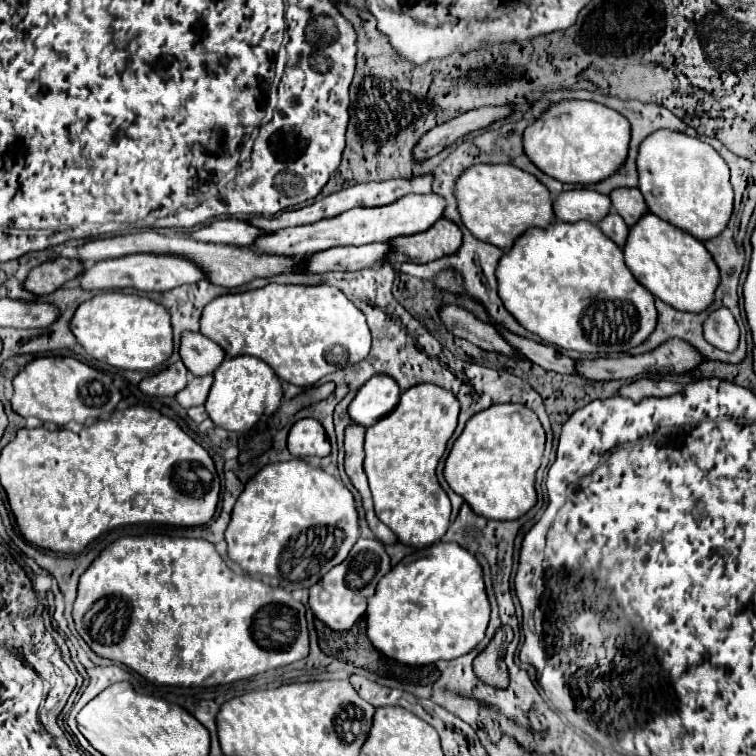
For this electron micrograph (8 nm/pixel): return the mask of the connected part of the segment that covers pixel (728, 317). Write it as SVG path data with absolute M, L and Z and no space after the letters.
M717 309L705 321L705 339L721 351L735 351L739 345L739 327L729 309Z

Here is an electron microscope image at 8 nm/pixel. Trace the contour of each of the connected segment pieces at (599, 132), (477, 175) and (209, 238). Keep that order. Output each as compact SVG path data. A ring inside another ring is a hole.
M561 101L551 105L525 129L523 145L529 159L547 175L571 185L593 185L615 175L631 143L631 125L621 113L593 101Z
M475 165L457 181L459 213L465 227L481 241L509 249L529 227L547 227L553 223L553 197L535 175L515 165Z
M231 217L231 219L219 219L207 227L201 227L191 237L207 243L227 243L237 247L249 247L261 235L265 235L263 229L249 225L249 221Z

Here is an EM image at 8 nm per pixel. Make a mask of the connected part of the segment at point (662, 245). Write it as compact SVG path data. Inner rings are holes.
M649 213L641 219L641 223L631 227L629 241L625 243L623 253L625 263L629 265L637 281L673 309L701 313L715 301L719 269L711 253L693 235L677 229L675 225L669 225L657 215Z

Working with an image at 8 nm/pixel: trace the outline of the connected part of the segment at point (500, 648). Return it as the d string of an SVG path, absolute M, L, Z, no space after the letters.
M507 625L499 627L495 637L491 639L491 643L473 661L475 673L487 685L493 685L497 689L505 689L509 685L509 671L507 671L503 657L505 657L507 641L511 641L511 639L513 639L511 627L507 627Z

